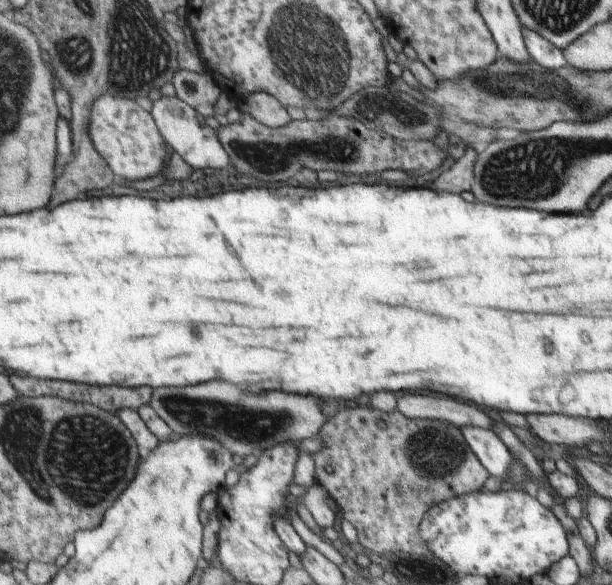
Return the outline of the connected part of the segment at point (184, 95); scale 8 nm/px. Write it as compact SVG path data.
M178 69L172 79L177 97L203 117L214 115L214 104L222 92L212 74Z

